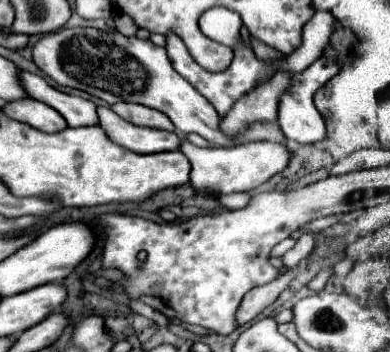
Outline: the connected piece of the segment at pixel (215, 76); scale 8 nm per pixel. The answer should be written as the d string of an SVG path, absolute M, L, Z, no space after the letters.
M173 33L167 35L167 47L165 47L165 49L167 49L167 55L169 55L171 63L173 63L173 69L175 69L181 77L185 77L205 99L209 99L209 103L215 107L215 111L217 111L221 117L231 109L231 105L233 105L241 95L245 95L247 91L251 91L251 89L257 85L259 79L263 79L263 77L267 77L267 75L273 75L271 63L259 61L259 59L255 57L255 53L253 53L251 49L247 49L243 43L235 47L233 63L229 65L227 71L221 71L221 73L209 73L209 71L205 71L203 67L199 67L199 65L193 61L193 57L189 55L185 43L183 43L177 35L173 35Z

